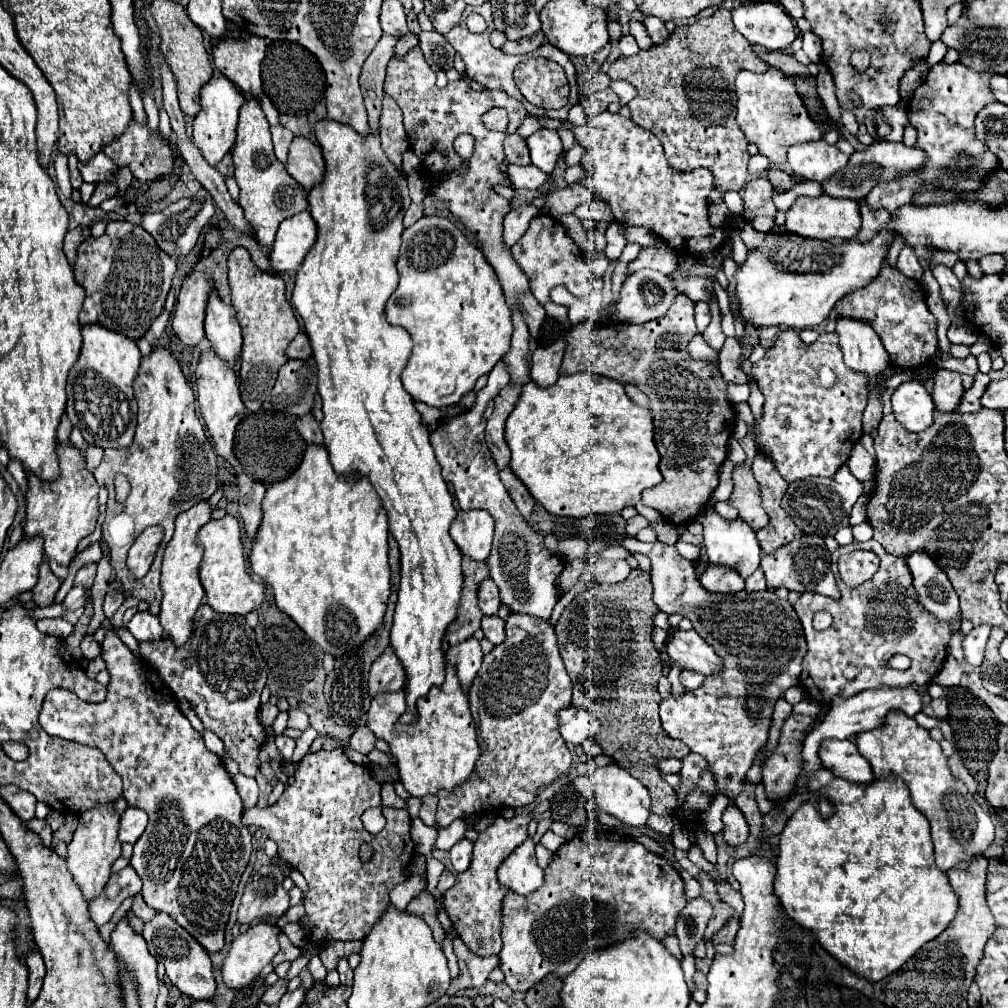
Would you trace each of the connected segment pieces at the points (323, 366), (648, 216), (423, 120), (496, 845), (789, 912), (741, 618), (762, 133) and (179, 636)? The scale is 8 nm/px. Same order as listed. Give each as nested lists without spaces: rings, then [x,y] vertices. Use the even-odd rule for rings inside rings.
[[[331,119],[319,121],[315,125],[315,133],[327,163],[323,185],[309,191],[309,213],[317,221],[319,235],[303,265],[297,269],[291,301],[303,319],[303,327],[311,339],[313,357],[317,361],[317,389],[323,399],[325,415],[321,421],[321,431],[331,465],[337,475],[357,475],[371,481],[383,509],[387,511],[389,531],[399,543],[401,585],[391,629],[391,647],[407,673],[407,685],[403,685],[407,711],[399,719],[403,723],[415,723],[419,719],[419,697],[427,695],[431,687],[443,685],[447,667],[443,639],[449,625],[457,617],[465,581],[461,571],[463,555],[449,535],[457,509],[453,505],[449,487],[441,477],[441,465],[435,459],[429,443],[429,427],[415,409],[411,395],[405,391],[399,377],[411,355],[411,337],[403,327],[391,325],[385,317],[385,303],[399,283],[395,259],[401,245],[403,217],[411,205],[411,199],[407,181],[385,157],[379,135],[369,133],[369,137],[363,139],[353,127],[335,123]]]
[[[601,111],[583,127],[569,121],[565,121],[565,127],[569,127],[587,149],[581,167],[589,171],[589,175],[577,183],[583,183],[595,197],[601,197],[619,223],[647,227],[663,237],[669,247],[689,255],[711,253],[725,243],[725,229],[715,229],[707,221],[707,183],[713,183],[709,169],[671,169],[665,161],[661,141],[619,113]]]
[[[419,47],[409,49],[403,57],[397,57],[397,55],[391,57],[391,61],[387,65],[387,77],[385,77],[385,93],[389,97],[393,97],[395,103],[403,111],[403,125],[407,131],[409,147],[421,159],[423,167],[431,173],[431,181],[435,185],[433,195],[447,209],[451,209],[453,217],[459,219],[463,223],[463,227],[477,239],[487,263],[495,269],[495,273],[499,277],[505,301],[513,313],[513,327],[515,327],[511,347],[501,361],[507,365],[511,385],[525,385],[527,381],[531,381],[529,363],[527,363],[529,331],[527,331],[527,323],[523,319],[521,307],[519,307],[521,305],[519,299],[523,293],[531,291],[531,285],[529,285],[529,277],[515,263],[515,259],[511,255],[511,247],[507,247],[503,241],[503,219],[511,211],[511,201],[505,199],[503,195],[499,195],[493,187],[511,185],[509,177],[499,171],[499,165],[505,159],[503,137],[507,137],[507,133],[517,131],[517,127],[525,119],[527,111],[517,99],[509,97],[503,91],[473,91],[463,77],[449,83],[445,89],[437,89],[435,71],[425,63],[423,51]],[[491,107],[507,109],[507,113],[509,113],[507,131],[497,133],[497,131],[489,131],[483,125],[481,115],[485,111],[489,111]],[[461,133],[469,133],[477,141],[475,151],[473,151],[471,159],[467,161],[465,171],[461,171],[463,161],[459,159],[459,155],[453,149],[453,141]]]
[[[497,817],[493,825],[489,825],[473,847],[473,861],[467,871],[457,875],[455,885],[443,895],[445,913],[449,915],[455,933],[463,939],[469,949],[479,957],[499,955],[501,949],[501,901],[511,891],[497,879],[499,865],[511,855],[515,847],[519,847],[527,839],[527,825],[531,819],[503,819]]]
[[[833,779],[825,789],[813,793],[813,797],[801,805],[787,821],[783,833],[779,835],[779,855],[777,855],[777,873],[775,873],[775,895],[785,909],[785,915],[791,917],[801,927],[815,933],[821,947],[833,955],[841,965],[845,965],[855,975],[869,981],[877,982],[895,973],[901,965],[905,965],[925,943],[935,939],[939,933],[947,929],[957,911],[957,897],[947,881],[947,877],[935,867],[935,853],[931,843],[931,827],[927,817],[911,803],[909,791],[901,779],[877,779],[869,785],[855,785],[845,779]]]
[[[625,537],[621,541],[621,546],[629,549],[631,553],[641,553],[651,559],[651,583],[653,583],[653,601],[663,613],[679,613],[687,619],[693,621],[695,631],[717,651],[721,657],[725,671],[721,675],[711,675],[705,677],[703,685],[695,691],[685,691],[683,699],[667,699],[661,701],[661,723],[663,729],[673,737],[683,741],[691,751],[699,753],[701,757],[707,759],[711,765],[715,783],[717,783],[717,793],[725,793],[729,803],[735,805],[735,799],[743,791],[743,777],[753,765],[753,759],[757,751],[765,745],[769,725],[771,725],[771,713],[781,697],[781,693],[793,685],[797,685],[799,675],[801,675],[801,663],[807,651],[805,645],[805,635],[801,621],[789,601],[783,601],[775,595],[773,589],[767,589],[763,593],[747,593],[739,591],[733,595],[717,595],[709,593],[701,587],[695,567],[691,561],[683,559],[673,545],[665,545],[661,541],[655,543],[643,543],[637,541],[635,537]]]
[[[767,67],[765,73],[753,71],[739,71],[735,79],[737,91],[737,123],[745,133],[749,143],[755,143],[759,153],[765,155],[771,163],[781,165],[785,163],[787,149],[795,143],[805,141],[819,141],[823,133],[819,131],[817,123],[809,117],[801,95],[797,93],[795,79],[775,67]]]
[[[199,501],[191,509],[179,513],[179,517],[175,519],[175,533],[163,553],[163,565],[161,565],[163,599],[161,599],[159,619],[165,629],[165,639],[173,641],[175,647],[183,647],[187,643],[187,639],[191,637],[195,611],[199,609],[199,605],[205,599],[205,591],[199,583],[199,563],[201,563],[203,551],[195,543],[195,537],[197,537],[199,527],[203,527],[211,519],[211,511],[213,511],[213,507],[209,505],[209,501]]]

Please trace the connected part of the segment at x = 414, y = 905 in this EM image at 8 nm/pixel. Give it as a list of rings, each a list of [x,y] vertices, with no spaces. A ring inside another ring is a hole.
[[[421,891],[409,905],[407,905],[407,913],[411,915],[417,915],[421,917],[423,921],[427,921],[427,925],[431,927],[433,931],[433,937],[439,945],[443,945],[443,939],[445,939],[445,931],[437,919],[437,911],[435,911],[435,899],[431,893],[427,891]]]

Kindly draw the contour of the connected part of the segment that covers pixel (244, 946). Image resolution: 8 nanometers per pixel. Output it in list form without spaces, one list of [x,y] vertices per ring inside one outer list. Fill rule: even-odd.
[[[259,923],[233,939],[221,967],[223,981],[229,989],[239,991],[247,987],[261,973],[261,969],[271,963],[271,959],[279,951],[279,931],[281,929],[275,925]]]

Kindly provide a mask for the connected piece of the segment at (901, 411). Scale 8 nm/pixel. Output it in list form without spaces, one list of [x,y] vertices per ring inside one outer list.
[[[907,381],[893,391],[893,415],[895,419],[913,433],[925,431],[933,423],[935,405],[923,383]]]

